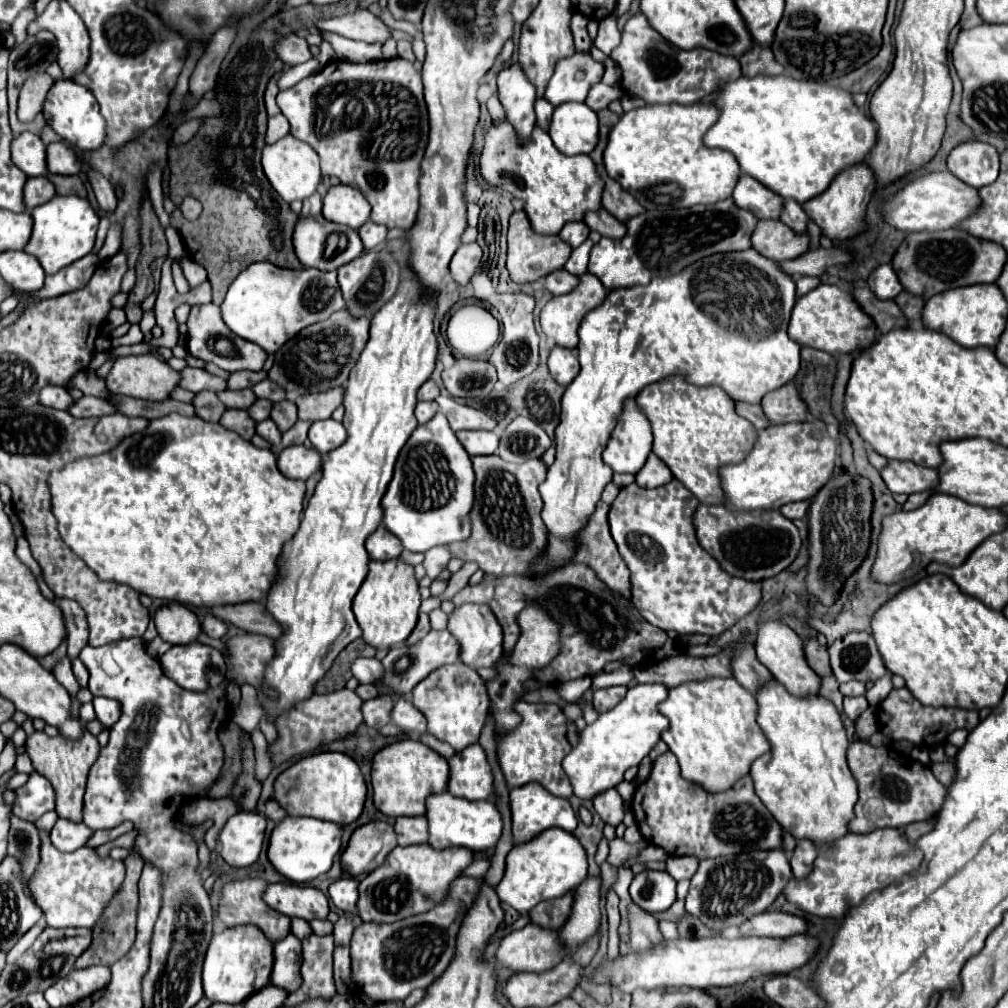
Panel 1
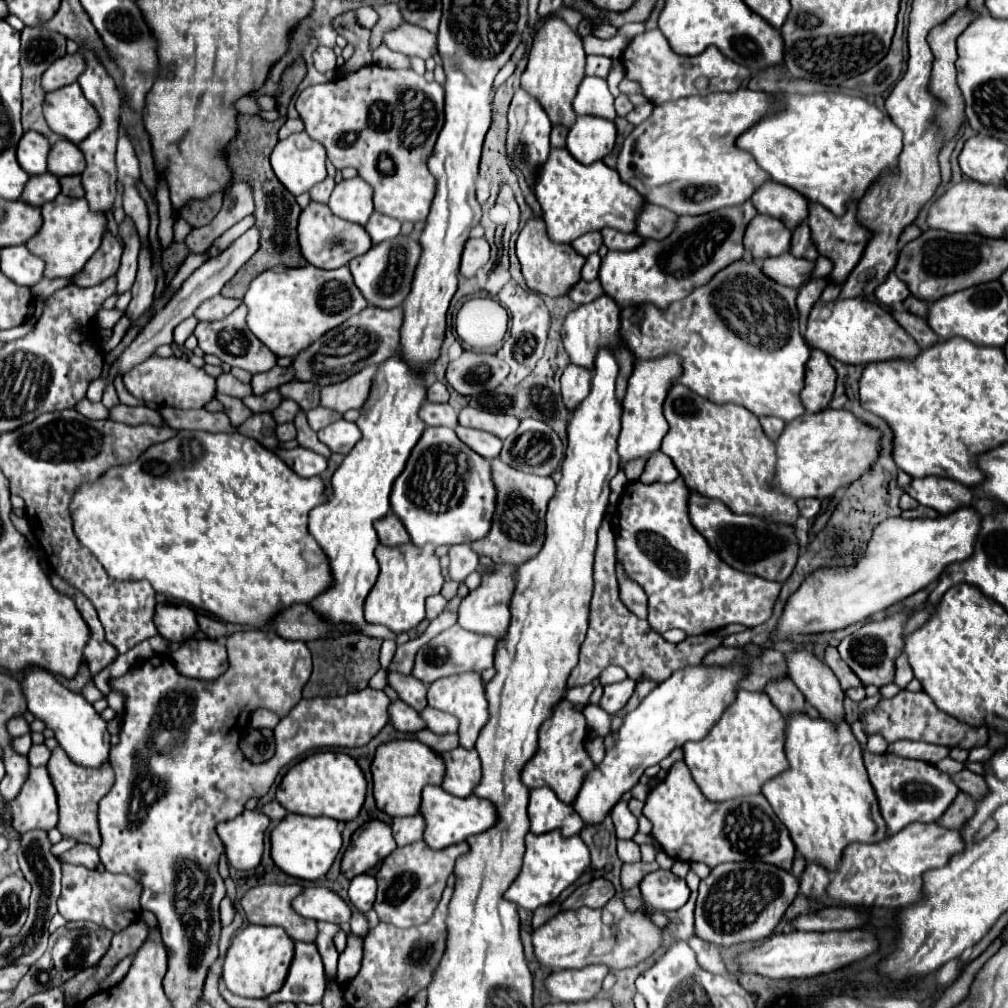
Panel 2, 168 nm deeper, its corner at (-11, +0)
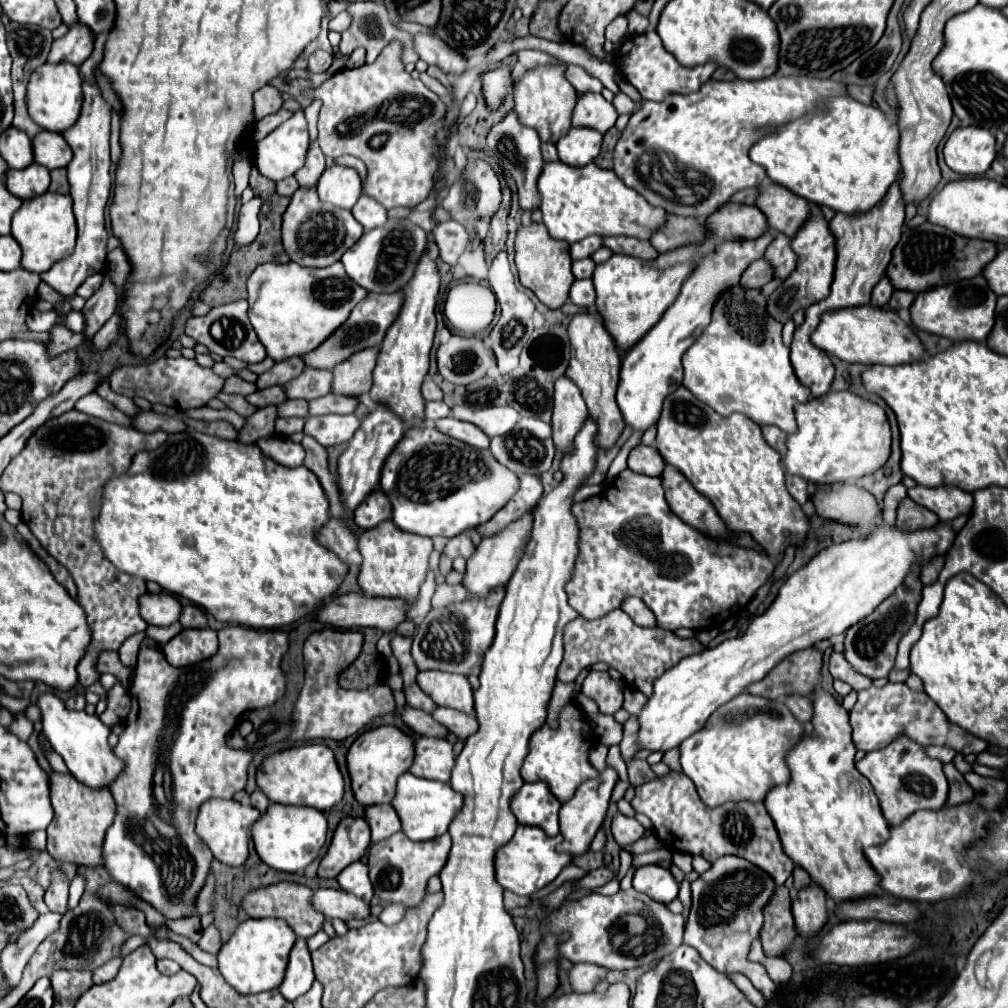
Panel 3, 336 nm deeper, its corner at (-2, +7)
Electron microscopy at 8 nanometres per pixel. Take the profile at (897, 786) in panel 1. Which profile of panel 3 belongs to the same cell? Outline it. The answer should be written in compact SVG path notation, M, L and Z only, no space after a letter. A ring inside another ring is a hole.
M898 736L886 748L866 754L860 762L856 762L856 768L870 780L880 800L882 814L890 826L902 824L916 810L938 810L946 804L948 780L942 772L942 762L930 758L926 750L914 740L908 740L908 736Z

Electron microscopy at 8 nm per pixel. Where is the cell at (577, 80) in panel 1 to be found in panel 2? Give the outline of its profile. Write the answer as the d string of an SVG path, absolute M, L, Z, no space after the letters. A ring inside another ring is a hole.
M583 77L579 91L573 99L573 109L577 115L599 115L609 121L617 117L607 81L595 77Z

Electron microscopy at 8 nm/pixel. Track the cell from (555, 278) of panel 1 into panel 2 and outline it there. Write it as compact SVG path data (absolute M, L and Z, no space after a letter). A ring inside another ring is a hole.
M581 279L579 283L575 283L575 285L569 289L567 295L573 299L573 303L583 305L583 303L589 303L591 299L597 299L599 295L603 295L603 287L601 287L599 279L589 281L589 283Z

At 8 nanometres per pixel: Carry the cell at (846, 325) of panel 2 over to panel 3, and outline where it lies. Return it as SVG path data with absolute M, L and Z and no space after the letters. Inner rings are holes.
M856 306L842 308L834 312L826 312L822 316L822 324L812 334L814 346L836 356L844 362L860 362L860 364L904 364L924 360L924 346L916 332L904 322L894 310L872 308L872 306Z

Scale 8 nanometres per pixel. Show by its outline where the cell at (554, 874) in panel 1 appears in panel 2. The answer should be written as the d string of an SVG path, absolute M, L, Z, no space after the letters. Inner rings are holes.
M549 831L543 835L529 833L525 837L525 843L527 843L527 851L523 857L521 873L515 877L515 881L511 883L511 887L505 893L505 899L517 903L523 909L535 911L541 905L553 903L591 865L589 849L579 835L563 837L561 831Z

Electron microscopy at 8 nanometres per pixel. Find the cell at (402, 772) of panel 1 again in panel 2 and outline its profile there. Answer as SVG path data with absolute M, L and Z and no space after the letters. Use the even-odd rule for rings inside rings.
M395 739L377 747L371 763L373 773L373 795L377 807L391 817L419 815L421 813L421 791L425 785L441 785L445 775L445 763L439 753L417 739Z

